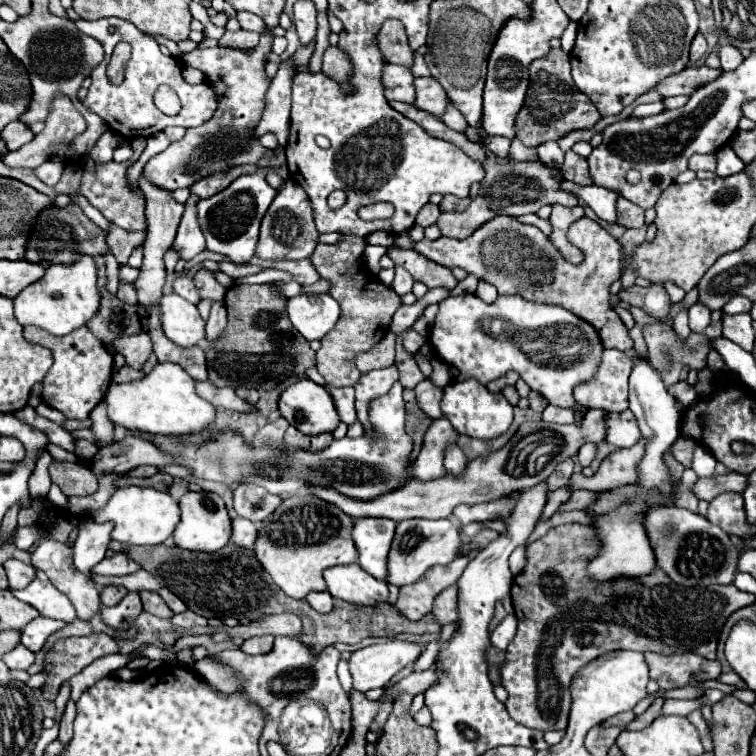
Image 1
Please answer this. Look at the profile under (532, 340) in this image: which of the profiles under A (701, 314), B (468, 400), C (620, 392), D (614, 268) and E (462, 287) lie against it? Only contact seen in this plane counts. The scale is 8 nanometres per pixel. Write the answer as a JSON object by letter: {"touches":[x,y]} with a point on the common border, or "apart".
{"A":"apart","B":{"touches":[470,378]},"C":{"touches":[589,380]},"D":{"touches":[565,309]},"E":{"touches":[462,293]}}

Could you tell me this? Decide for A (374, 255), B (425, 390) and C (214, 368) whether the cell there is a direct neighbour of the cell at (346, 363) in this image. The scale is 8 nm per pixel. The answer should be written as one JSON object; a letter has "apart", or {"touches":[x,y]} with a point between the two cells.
{"A":{"touches":[365,262]},"B":"apart","C":{"touches":[315,358]}}

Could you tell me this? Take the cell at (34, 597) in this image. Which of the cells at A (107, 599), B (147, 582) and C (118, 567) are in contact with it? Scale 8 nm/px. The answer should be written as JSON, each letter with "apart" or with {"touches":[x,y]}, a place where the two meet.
{"A":"apart","B":"apart","C":"apart"}

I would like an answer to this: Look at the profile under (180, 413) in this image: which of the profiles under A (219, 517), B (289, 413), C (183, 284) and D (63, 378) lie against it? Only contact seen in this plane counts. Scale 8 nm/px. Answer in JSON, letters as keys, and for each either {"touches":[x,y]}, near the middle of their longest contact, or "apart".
{"A":"apart","B":"apart","C":"apart","D":{"touches":[106,392]}}

